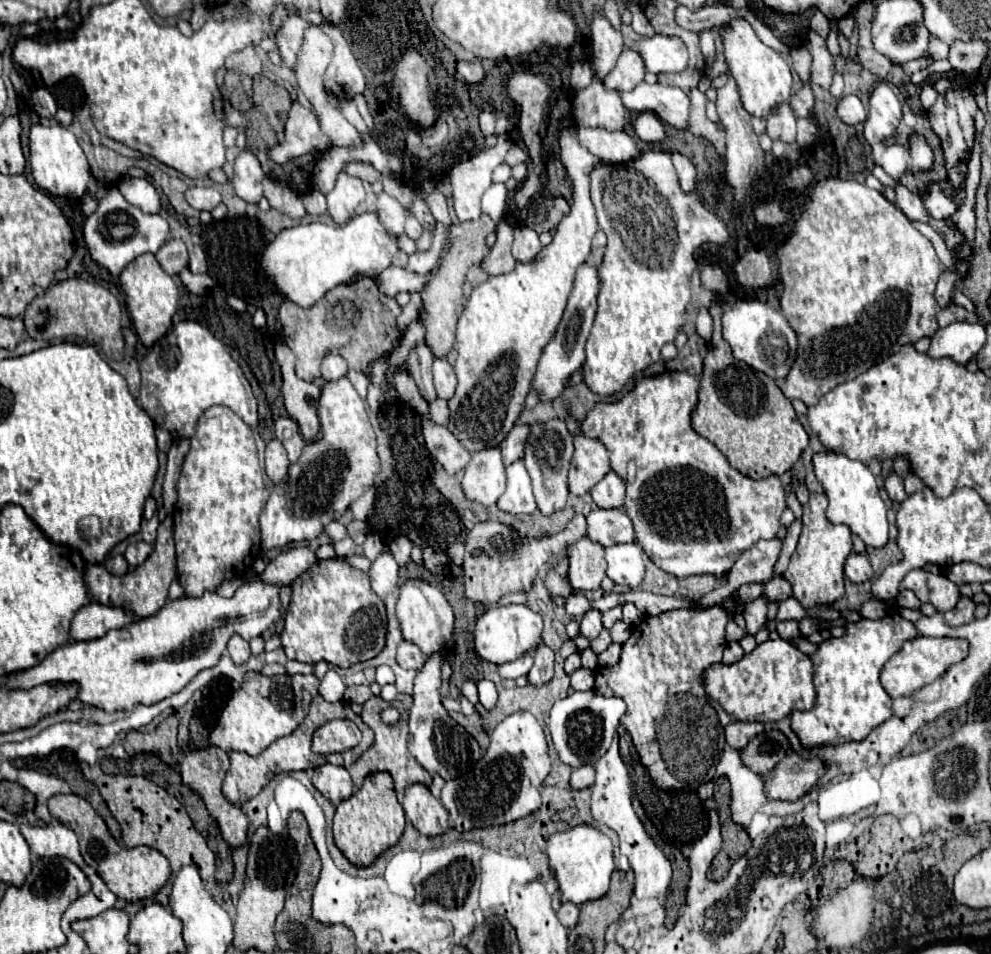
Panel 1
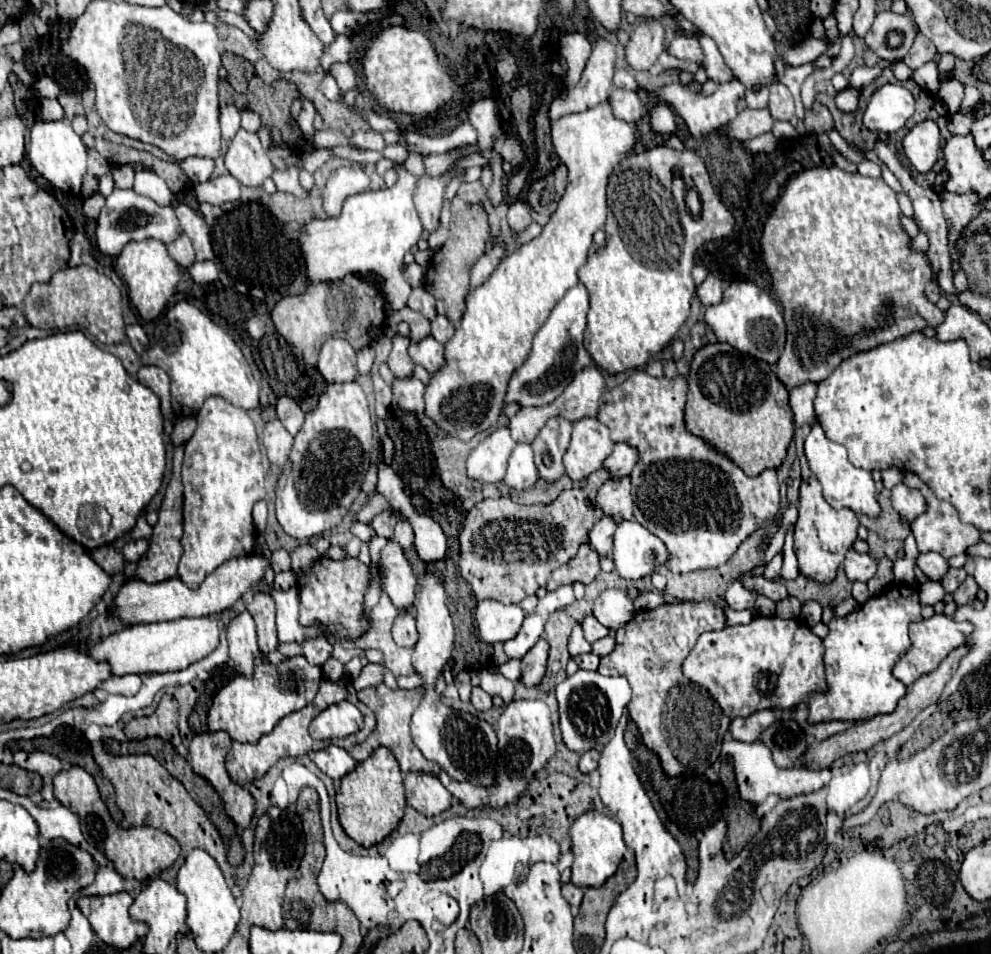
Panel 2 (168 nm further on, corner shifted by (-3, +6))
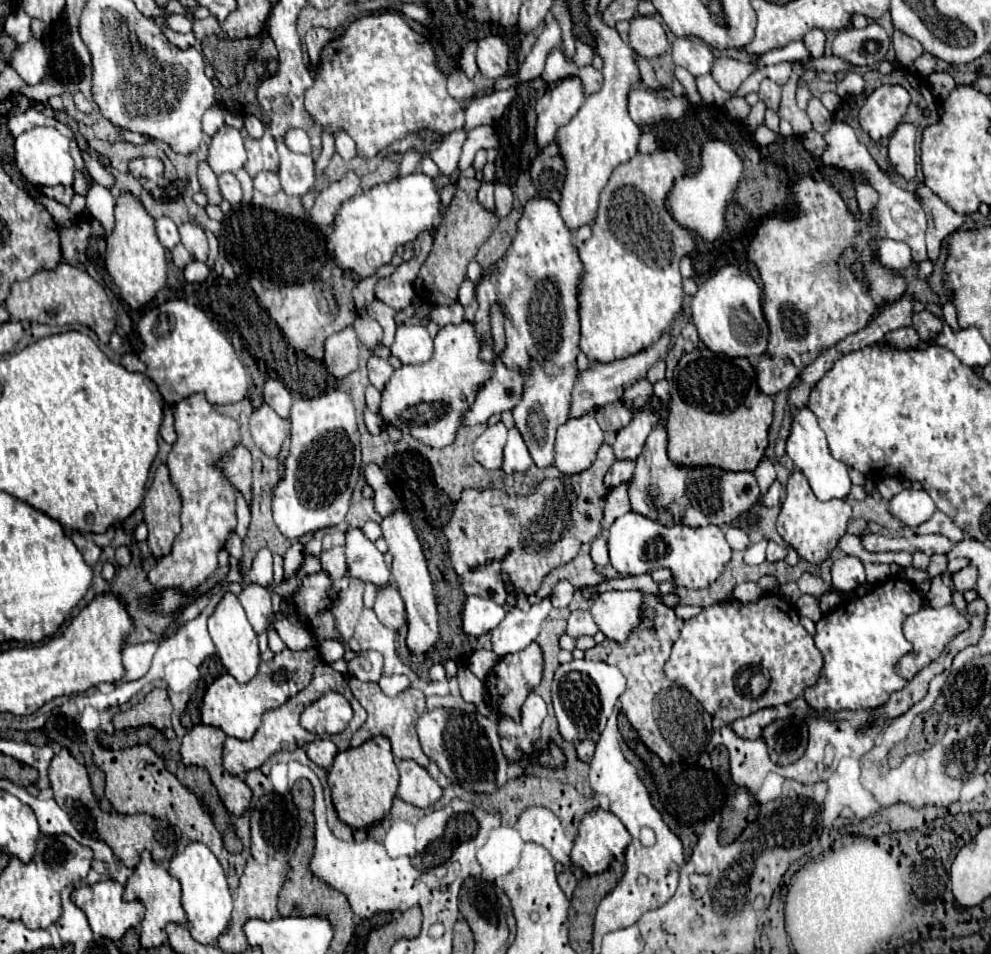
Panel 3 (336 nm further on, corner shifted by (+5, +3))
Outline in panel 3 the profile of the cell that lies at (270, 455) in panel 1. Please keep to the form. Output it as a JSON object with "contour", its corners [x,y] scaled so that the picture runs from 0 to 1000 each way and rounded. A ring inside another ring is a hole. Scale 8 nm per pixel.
{"contour":[[[264,425],[252,437],[252,452],[256,464],[266,473],[266,477],[281,479],[293,445],[291,441],[283,439],[270,425]]]}

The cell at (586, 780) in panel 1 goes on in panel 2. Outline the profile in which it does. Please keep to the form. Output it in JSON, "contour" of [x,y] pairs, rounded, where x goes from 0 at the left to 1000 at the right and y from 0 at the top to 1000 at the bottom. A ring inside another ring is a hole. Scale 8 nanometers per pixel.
{"contour":[[[593,786],[587,790],[585,795],[585,809],[589,811],[595,811],[603,805],[603,797],[605,797],[605,788],[603,786]]]}

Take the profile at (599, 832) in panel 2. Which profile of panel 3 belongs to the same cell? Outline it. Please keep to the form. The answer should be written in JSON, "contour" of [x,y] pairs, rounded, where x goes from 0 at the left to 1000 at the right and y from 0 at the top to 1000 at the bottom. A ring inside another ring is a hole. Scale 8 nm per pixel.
{"contour":[[[597,848],[587,856],[583,865],[583,877],[579,879],[575,900],[577,900],[577,907],[585,909],[591,917],[601,917],[612,913],[618,900],[624,900],[632,892],[634,884],[636,884],[636,873],[630,869],[628,861],[620,852],[609,848]]]}

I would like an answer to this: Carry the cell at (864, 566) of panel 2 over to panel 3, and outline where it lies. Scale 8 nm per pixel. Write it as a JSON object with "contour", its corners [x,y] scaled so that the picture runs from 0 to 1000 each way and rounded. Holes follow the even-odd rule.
{"contour":[[[850,584],[844,586],[840,592],[840,613],[848,619],[860,619],[872,613],[872,592],[866,584]]]}

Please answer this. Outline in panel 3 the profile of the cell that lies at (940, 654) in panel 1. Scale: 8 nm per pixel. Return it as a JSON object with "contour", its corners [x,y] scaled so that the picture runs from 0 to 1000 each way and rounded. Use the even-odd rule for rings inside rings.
{"contour":[[[959,632],[949,638],[932,636],[912,651],[912,666],[922,676],[922,691],[926,701],[938,697],[953,678],[971,661],[977,659],[977,651]]]}

